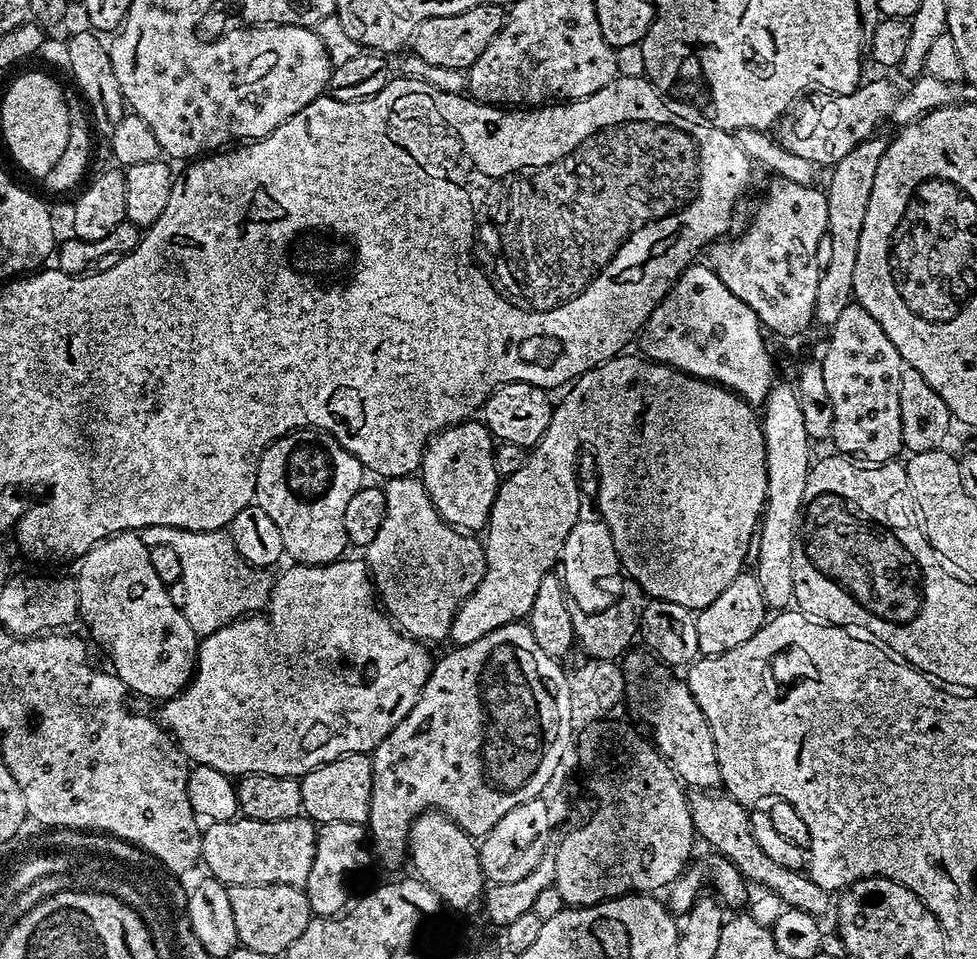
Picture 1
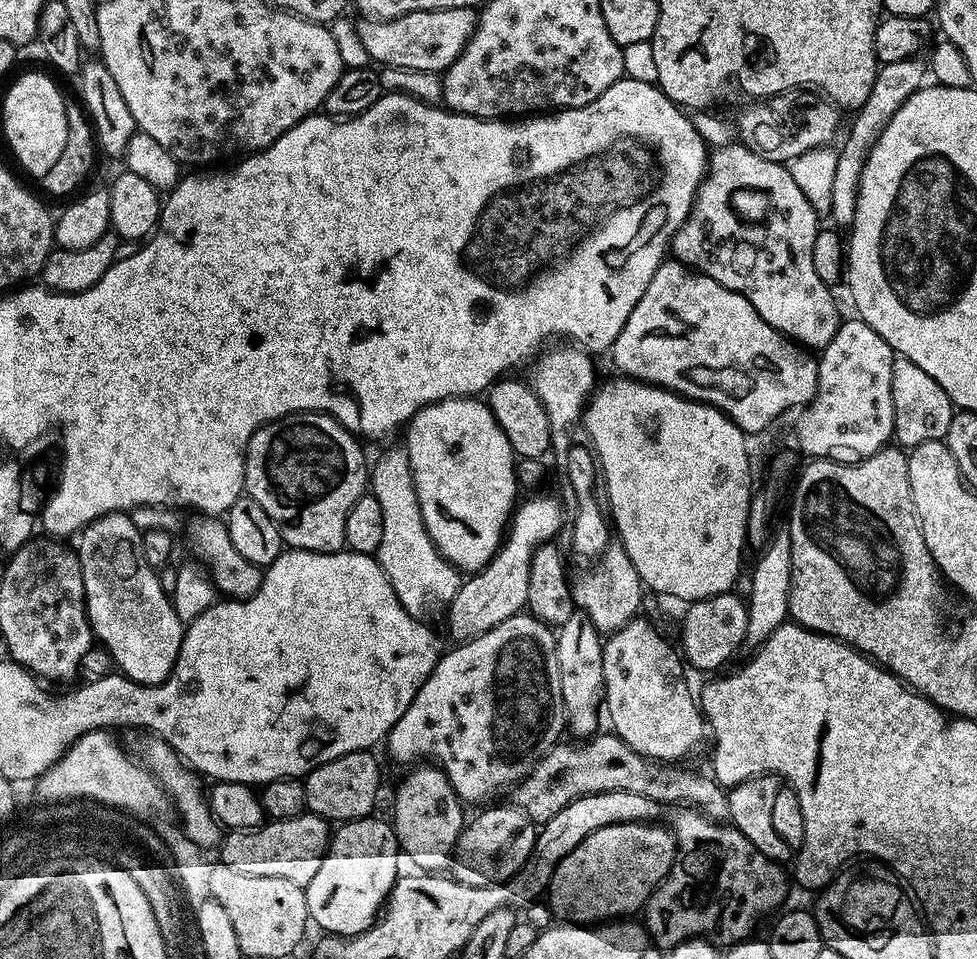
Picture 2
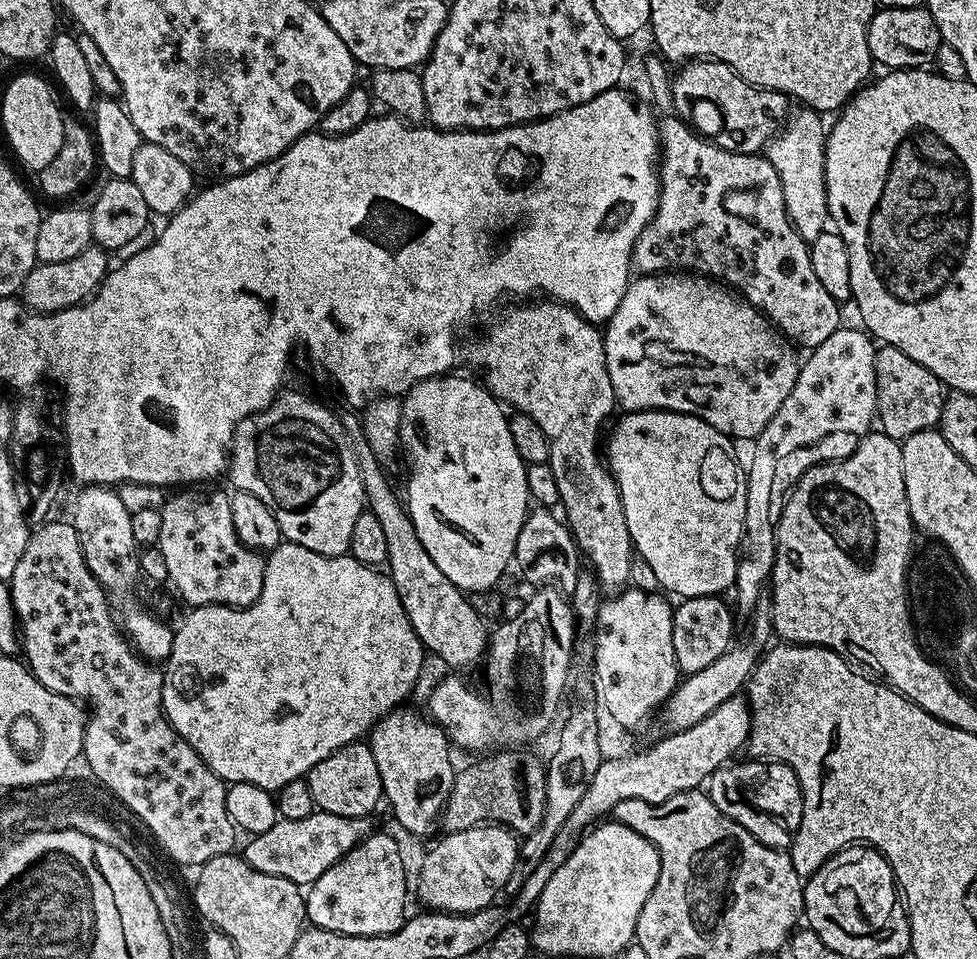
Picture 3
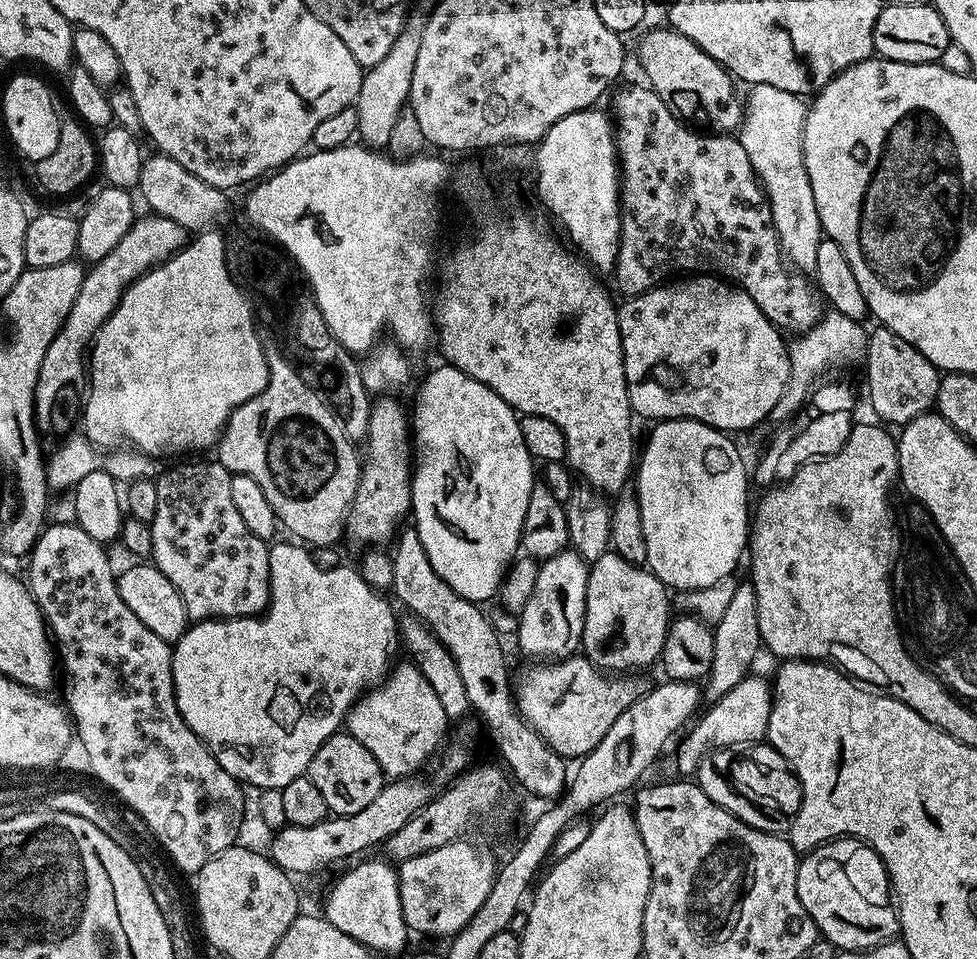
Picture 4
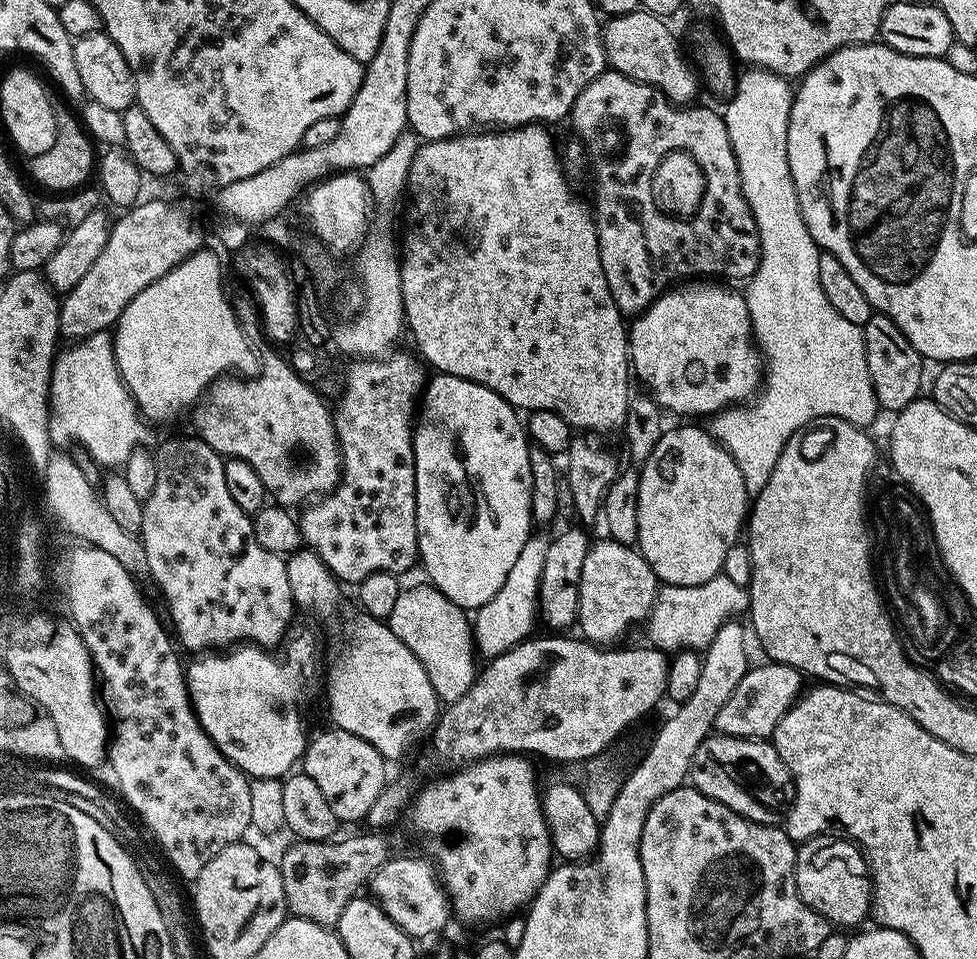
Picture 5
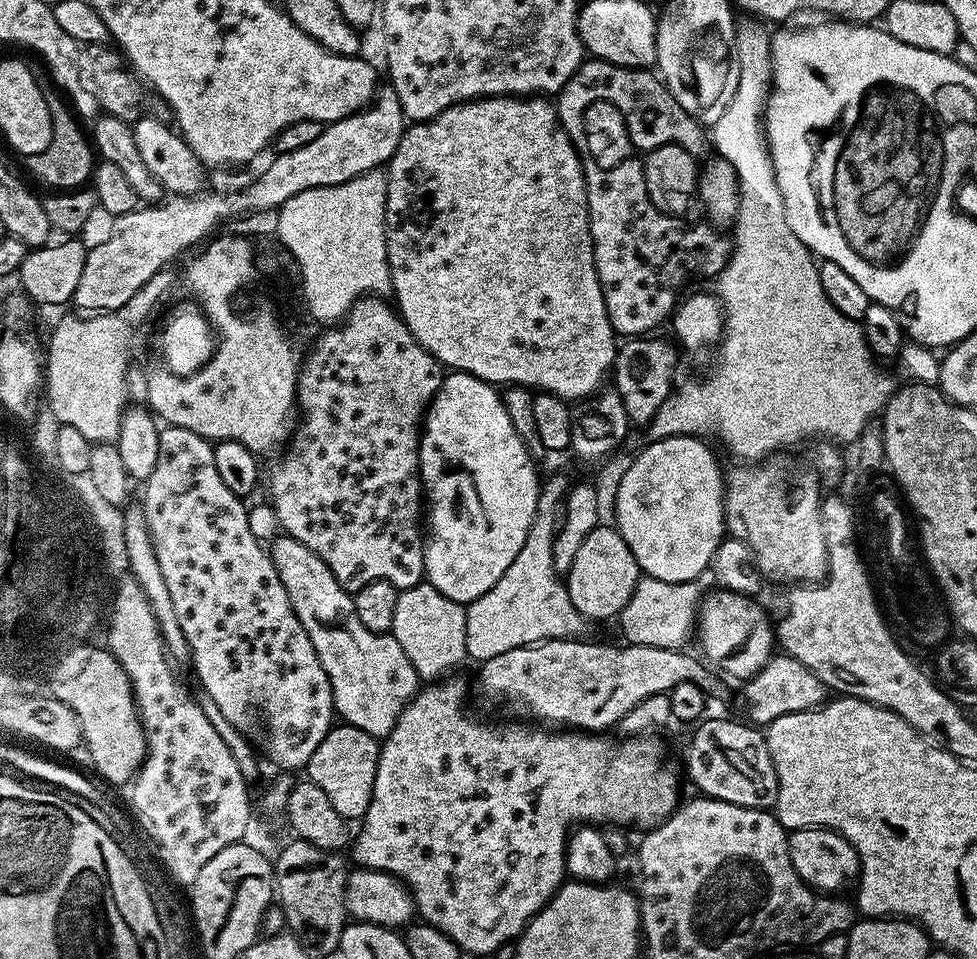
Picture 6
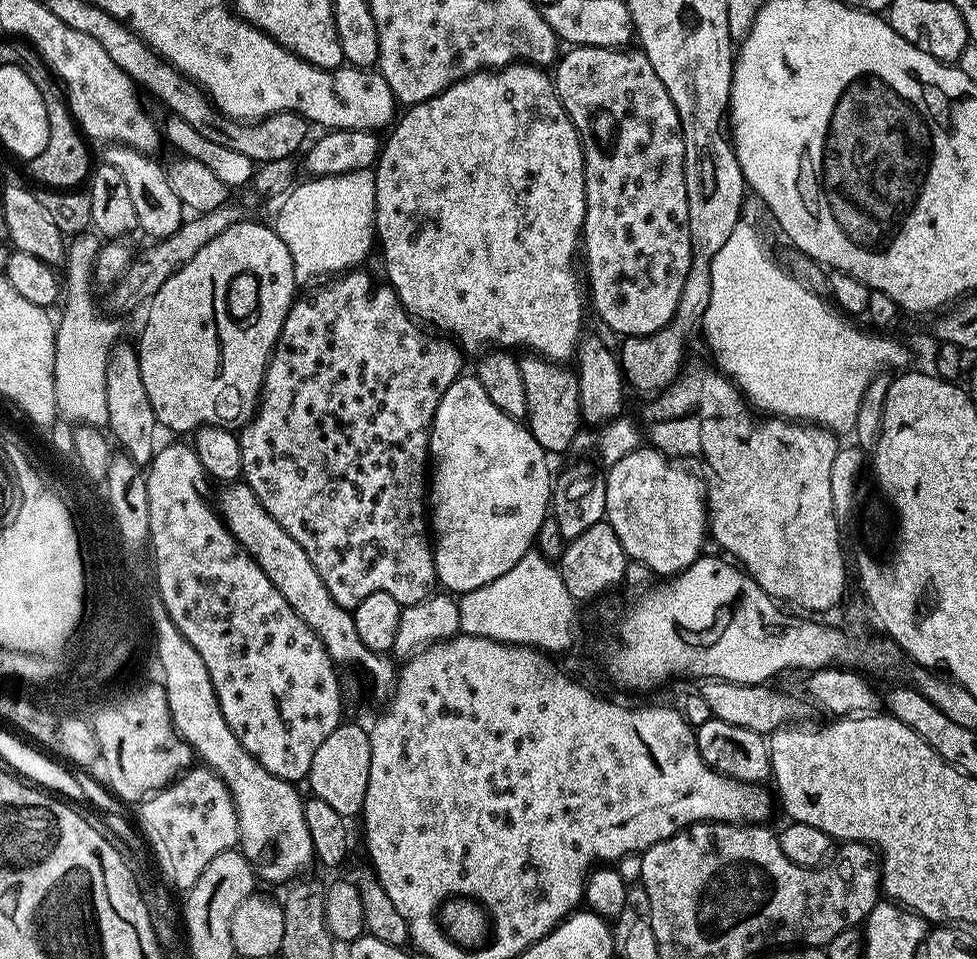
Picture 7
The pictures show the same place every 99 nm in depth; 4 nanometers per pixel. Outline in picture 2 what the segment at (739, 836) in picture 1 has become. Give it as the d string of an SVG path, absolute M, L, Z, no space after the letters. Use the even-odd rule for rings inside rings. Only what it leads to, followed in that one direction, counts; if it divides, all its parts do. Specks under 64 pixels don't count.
M596 734L583 742L572 742L574 744L557 742L533 766L531 774L515 785L511 803L522 809L537 825L541 825L554 818L562 806L578 798L610 790L626 790L642 794L642 798L650 798L665 806L695 808L711 820L724 822L729 819L728 793L707 771L690 772L674 762L649 760L647 756L639 756L633 748L626 746L619 736L607 735Z

